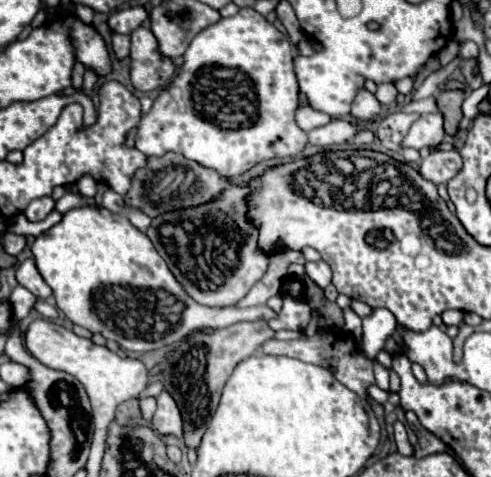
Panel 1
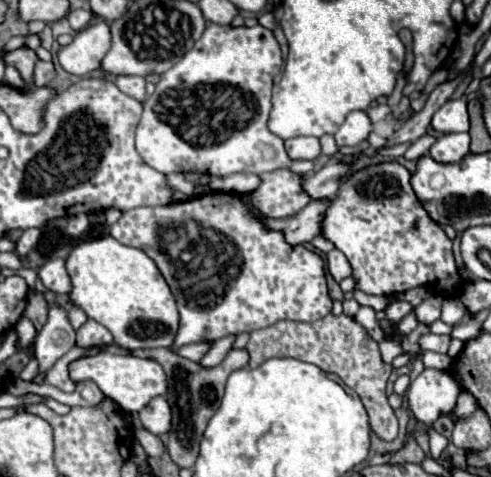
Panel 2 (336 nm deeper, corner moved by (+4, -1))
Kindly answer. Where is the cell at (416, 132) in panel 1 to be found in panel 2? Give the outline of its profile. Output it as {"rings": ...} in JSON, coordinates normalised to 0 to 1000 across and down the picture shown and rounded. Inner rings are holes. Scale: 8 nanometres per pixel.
{"rings":[[[949,205],[912,210],[884,243],[880,268],[896,281],[912,277],[953,277],[953,235],[949,235]]]}

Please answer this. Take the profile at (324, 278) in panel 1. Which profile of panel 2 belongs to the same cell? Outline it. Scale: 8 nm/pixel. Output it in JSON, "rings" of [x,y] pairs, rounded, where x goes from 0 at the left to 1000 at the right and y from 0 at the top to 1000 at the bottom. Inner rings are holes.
{"rings":[[[676,524],[676,528],[668,528],[668,532],[664,532],[664,553],[668,553],[668,570],[672,570],[672,579],[676,579],[684,591],[692,591],[697,583],[705,583],[705,579],[717,574],[713,553],[709,553],[705,537],[701,537],[692,524]]]}

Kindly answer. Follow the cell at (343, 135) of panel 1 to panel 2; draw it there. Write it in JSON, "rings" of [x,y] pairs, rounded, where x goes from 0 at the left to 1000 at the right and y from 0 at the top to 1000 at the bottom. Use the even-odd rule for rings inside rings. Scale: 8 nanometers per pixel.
{"rings":[[[607,285],[591,289],[578,298],[587,310],[587,323],[595,331],[619,331],[619,335],[640,335],[652,327],[652,294],[640,285]]]}

